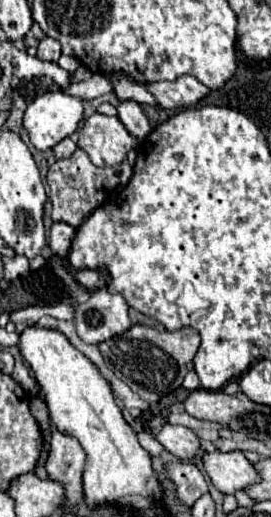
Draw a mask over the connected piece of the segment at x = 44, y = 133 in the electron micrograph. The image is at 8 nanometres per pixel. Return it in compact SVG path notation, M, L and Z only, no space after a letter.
M63 89L47 91L37 97L25 111L23 125L31 143L39 151L55 147L61 139L77 131L83 119L83 101Z

